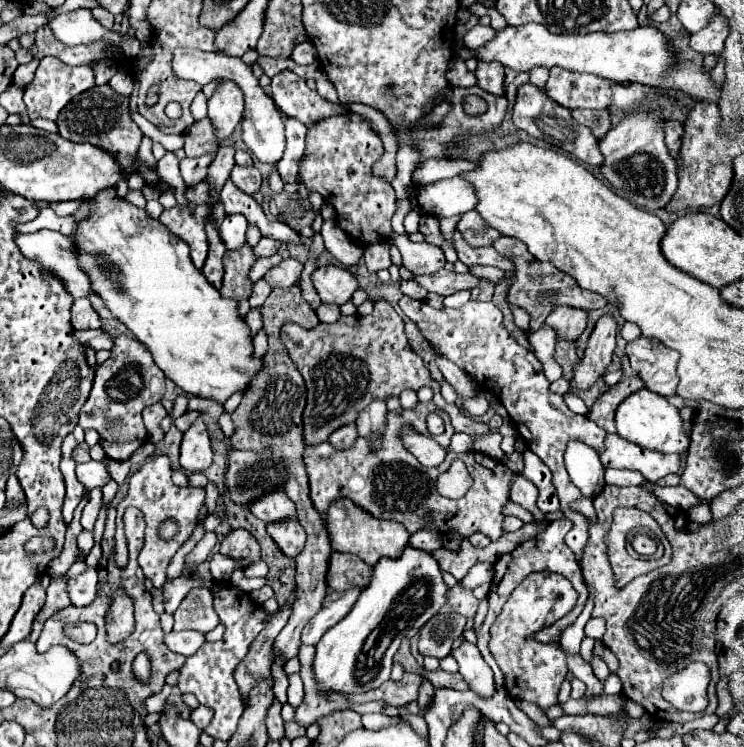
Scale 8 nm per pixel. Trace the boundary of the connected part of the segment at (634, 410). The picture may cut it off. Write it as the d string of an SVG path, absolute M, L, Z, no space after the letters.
M638 389L618 405L616 431L620 437L628 439L630 443L636 443L644 449L660 451L660 453L678 453L680 455L690 445L690 437L682 429L682 419L678 415L678 409L674 405L670 405L662 395L652 393L650 389Z

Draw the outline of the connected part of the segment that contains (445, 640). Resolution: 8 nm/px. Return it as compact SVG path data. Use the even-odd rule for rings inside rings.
M438 613L424 623L418 637L418 651L422 655L434 655L438 659L452 651L454 639L462 637L466 627L466 617L460 613Z

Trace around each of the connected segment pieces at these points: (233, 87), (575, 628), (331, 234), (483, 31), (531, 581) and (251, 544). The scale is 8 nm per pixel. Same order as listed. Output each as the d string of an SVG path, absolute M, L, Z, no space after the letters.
M224 81L220 87L216 87L214 95L208 99L208 117L212 119L216 137L220 141L232 135L242 119L242 111L244 93L234 81Z
M586 583L586 587L588 587L588 601L586 601L586 605L584 605L584 611L578 615L578 619L570 625L570 627L566 627L564 629L564 633L562 633L562 645L566 647L566 649L570 649L570 651L574 651L574 653L578 653L580 651L580 641L582 641L582 637L584 637L584 625L586 625L586 621L590 619L590 613L592 613L592 607L594 607L594 591L592 591L592 587Z
M326 219L322 223L322 239L324 239L324 245L326 249L344 265L344 267L352 267L360 261L364 249L354 241L350 239L334 219Z
M476 25L476 27L472 27L472 29L464 35L464 45L470 47L470 49L478 49L478 47L486 45L488 41L492 41L494 35L496 35L496 31L494 31L490 25L488 25L488 27Z
M548 571L530 573L512 591L508 603L490 629L490 649L502 673L506 675L506 689L512 699L526 699L530 703L536 703L544 711L558 703L556 695L568 673L564 653L558 647L550 647L550 643L546 645L530 639L530 635L566 615L574 607L574 603L576 591L572 583L566 577Z
M232 529L220 543L220 553L248 563L260 561L260 545L256 537L246 529Z

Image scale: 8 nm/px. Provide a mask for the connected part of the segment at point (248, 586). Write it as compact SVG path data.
M241 569L235 570L230 577L230 583L242 591L254 591L266 584L265 578L248 578Z

